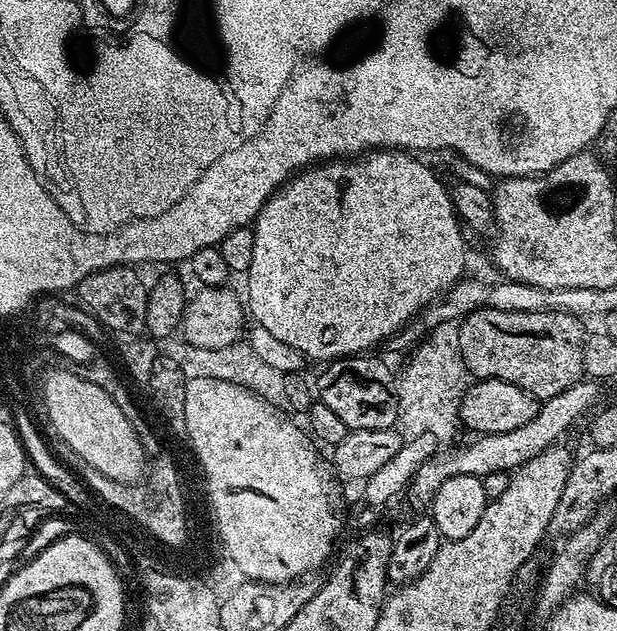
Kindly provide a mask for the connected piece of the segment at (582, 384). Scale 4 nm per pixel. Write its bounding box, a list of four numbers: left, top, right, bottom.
[410,378,600,505]

